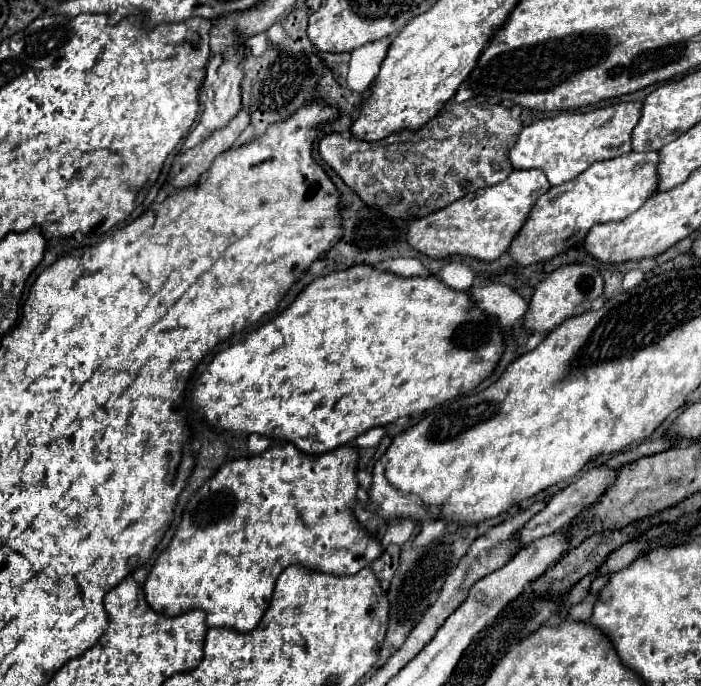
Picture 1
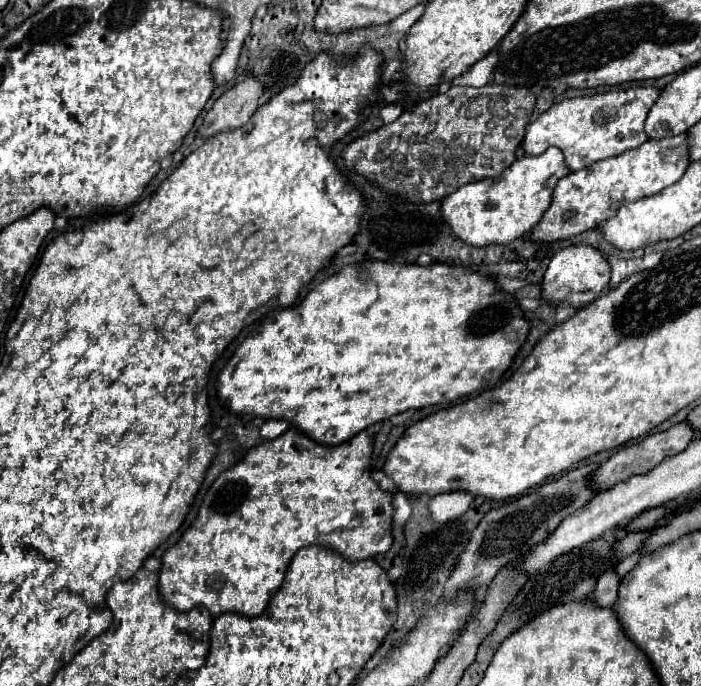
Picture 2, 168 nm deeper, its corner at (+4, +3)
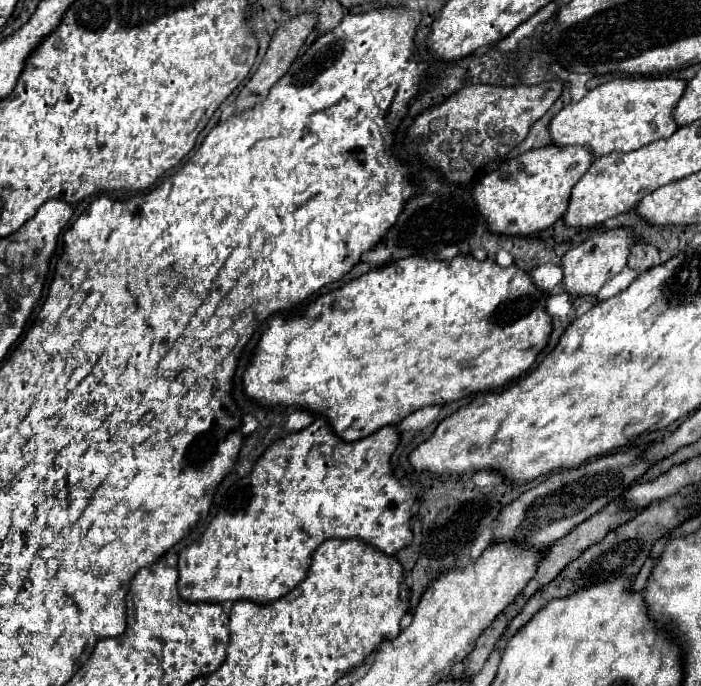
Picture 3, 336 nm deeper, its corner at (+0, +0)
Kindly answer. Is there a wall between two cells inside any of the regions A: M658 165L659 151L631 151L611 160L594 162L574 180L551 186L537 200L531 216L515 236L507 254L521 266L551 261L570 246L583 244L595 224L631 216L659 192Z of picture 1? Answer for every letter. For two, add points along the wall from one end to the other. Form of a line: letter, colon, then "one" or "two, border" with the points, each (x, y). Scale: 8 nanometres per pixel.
A: one

